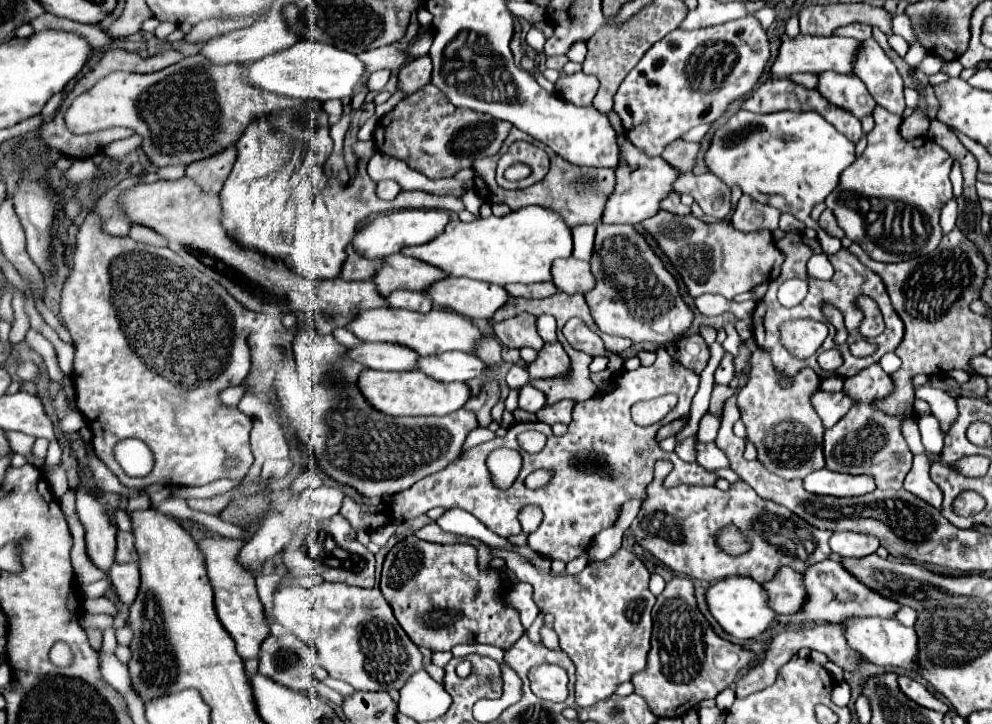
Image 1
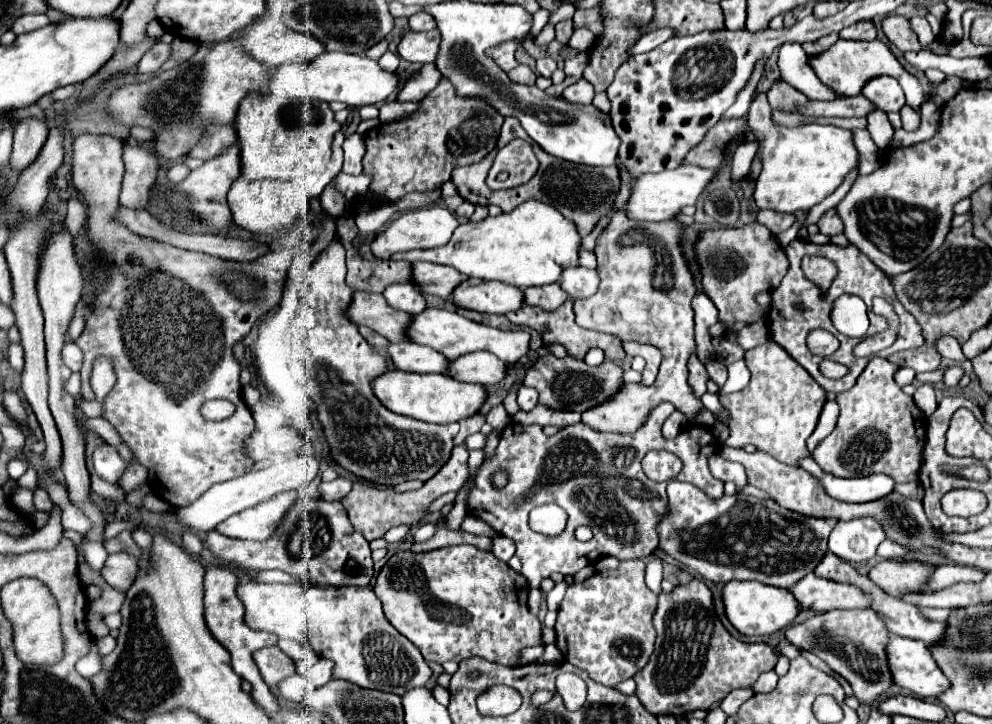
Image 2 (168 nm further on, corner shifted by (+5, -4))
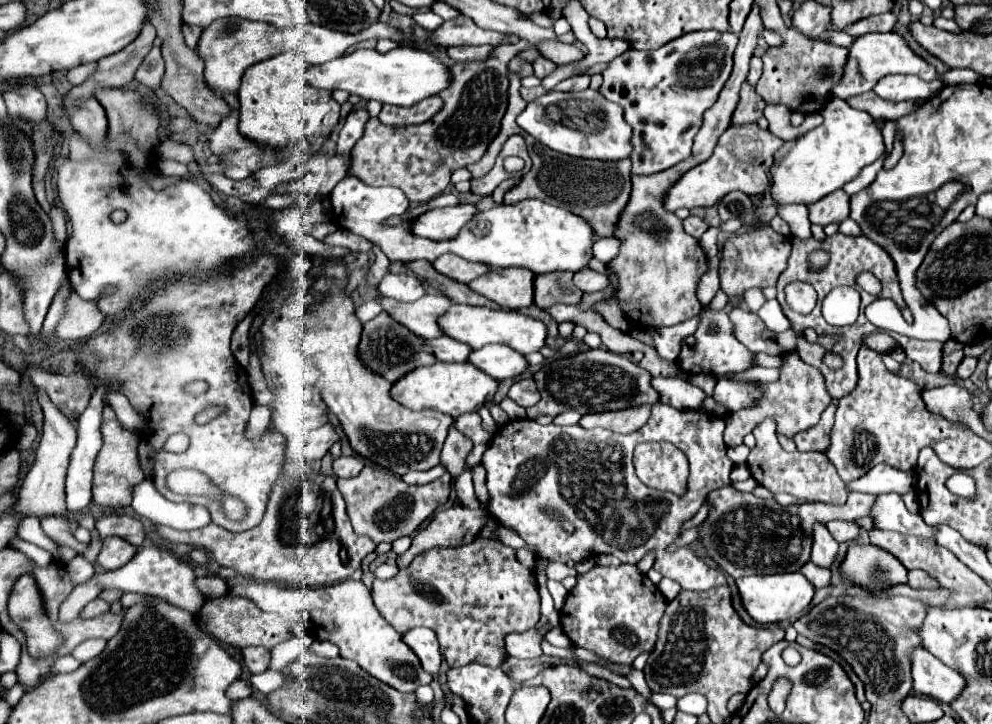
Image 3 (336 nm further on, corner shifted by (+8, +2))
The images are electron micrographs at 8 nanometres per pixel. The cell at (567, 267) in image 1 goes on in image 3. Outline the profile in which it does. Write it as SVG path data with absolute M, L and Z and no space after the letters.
M583 268L583 270L575 272L573 284L583 292L601 292L601 290L605 290L609 286L609 280L601 272L595 272L591 268Z

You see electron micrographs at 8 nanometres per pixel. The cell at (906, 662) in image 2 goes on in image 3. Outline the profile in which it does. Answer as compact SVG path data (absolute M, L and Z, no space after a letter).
M917 648L911 658L913 658L915 692L945 704L951 704L961 696L967 684L959 672L955 672L953 668L947 668L941 660L937 660L933 654L929 654L923 648Z

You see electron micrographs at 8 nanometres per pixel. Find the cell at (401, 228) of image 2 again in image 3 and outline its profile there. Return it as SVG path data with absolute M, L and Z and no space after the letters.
M457 204L457 206L437 208L421 214L413 222L413 232L429 240L453 240L457 238L457 232L465 224L469 224L469 220L473 220L475 214L477 214L475 204Z

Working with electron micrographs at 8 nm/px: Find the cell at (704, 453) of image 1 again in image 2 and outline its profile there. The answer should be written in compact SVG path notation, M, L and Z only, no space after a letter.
M712 454L710 456L710 470L712 470L712 476L722 480L722 482L734 482L738 488L746 484L746 472L744 472L744 466L742 464L736 464L736 462L728 462L724 460L722 456L718 454Z

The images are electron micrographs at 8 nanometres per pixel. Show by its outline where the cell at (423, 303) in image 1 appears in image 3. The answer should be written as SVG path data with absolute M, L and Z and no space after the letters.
M411 272L387 274L379 284L379 294L395 298L399 302L415 302L425 294L423 282Z

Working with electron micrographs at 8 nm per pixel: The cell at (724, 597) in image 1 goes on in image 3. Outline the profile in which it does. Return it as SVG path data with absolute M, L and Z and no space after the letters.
M785 572L785 574L773 574L773 576L745 576L737 580L741 600L745 610L761 624L771 626L779 624L783 620L789 620L797 616L801 610L805 610L815 594L813 584L801 574L801 572Z

